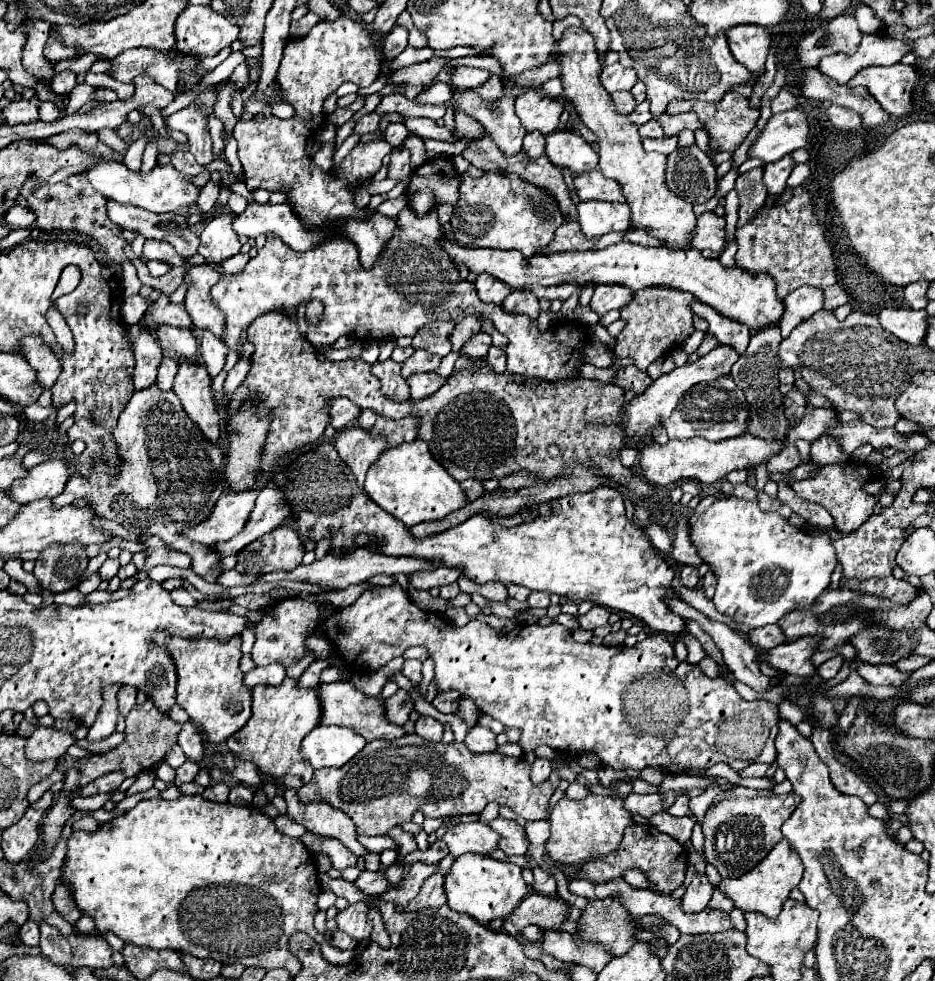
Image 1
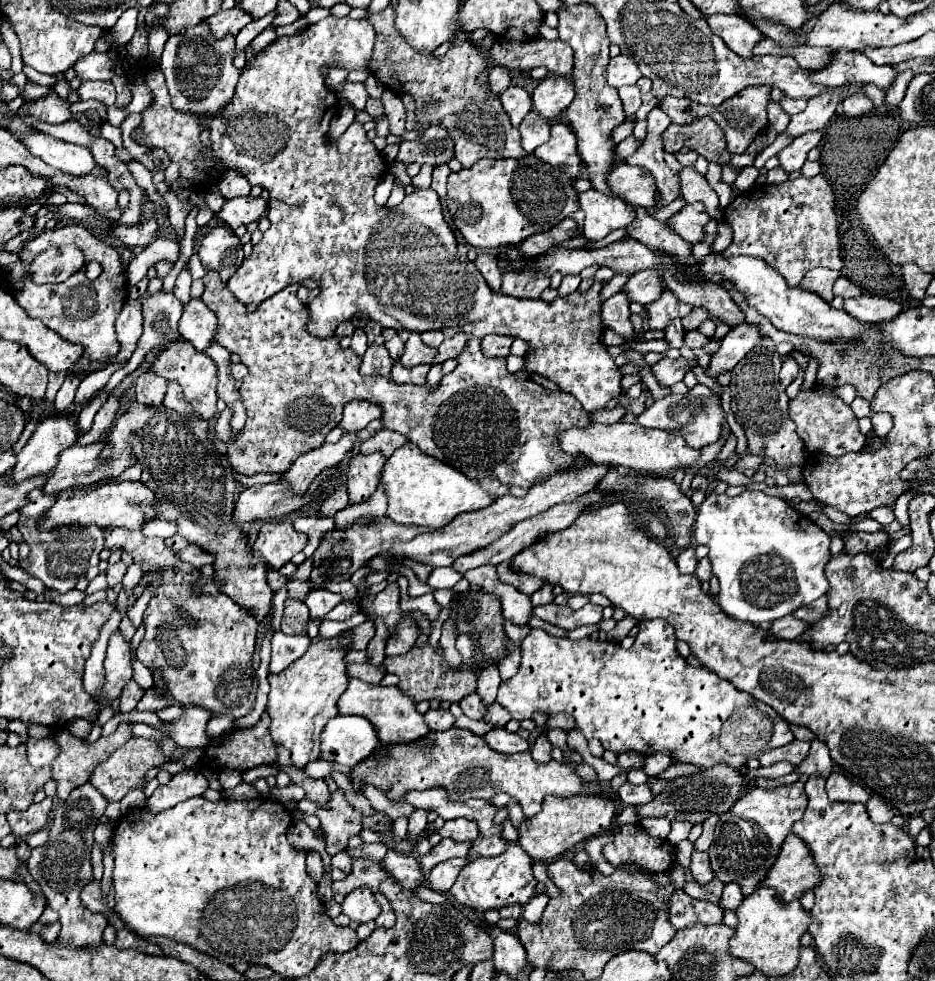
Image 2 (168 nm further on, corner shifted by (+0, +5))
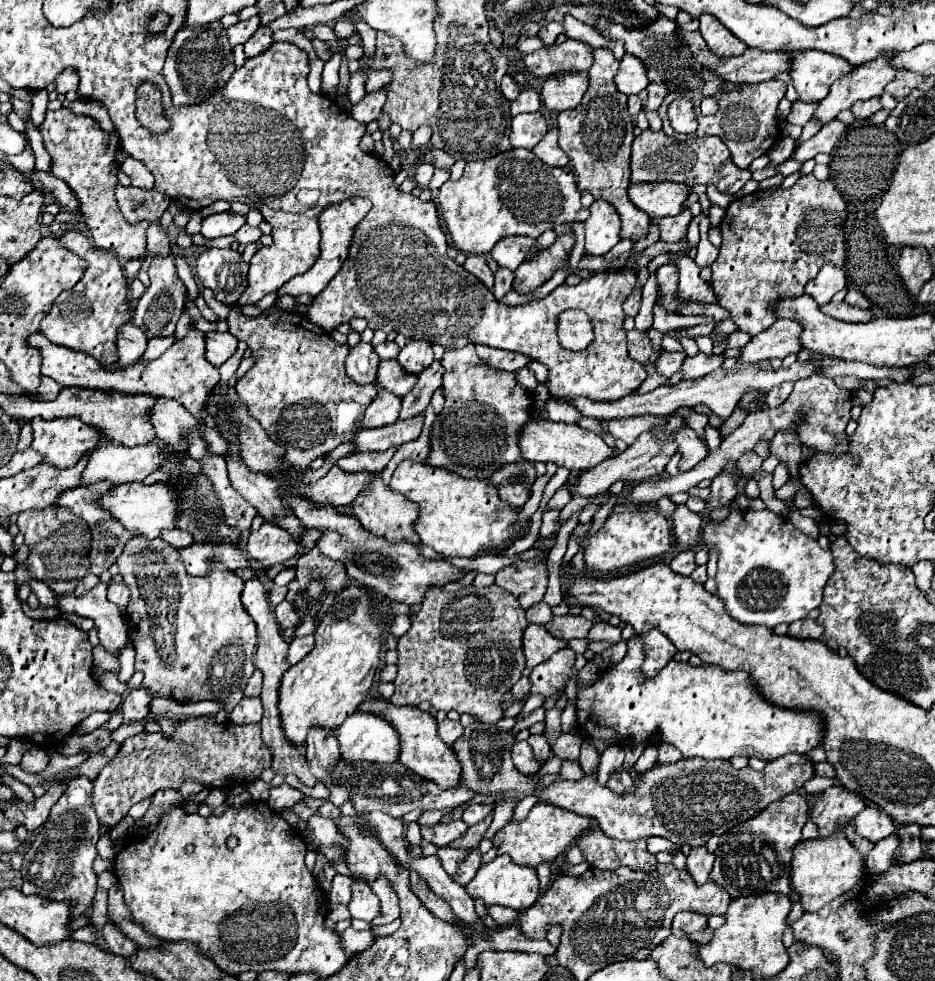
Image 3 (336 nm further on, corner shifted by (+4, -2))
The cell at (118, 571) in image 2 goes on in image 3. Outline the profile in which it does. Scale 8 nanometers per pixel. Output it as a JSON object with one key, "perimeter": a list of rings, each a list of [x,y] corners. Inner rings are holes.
{"perimeter":[[[111,583],[107,599],[119,607],[125,607],[129,603],[129,587],[125,583]]]}

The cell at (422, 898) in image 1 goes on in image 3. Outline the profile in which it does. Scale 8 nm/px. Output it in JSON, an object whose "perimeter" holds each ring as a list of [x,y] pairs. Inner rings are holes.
{"perimeter":[[[443,847],[437,851],[437,857],[443,865],[443,869],[447,871],[447,875],[455,875],[455,871],[459,869],[459,863],[467,857],[465,851],[459,851],[459,849],[451,849],[451,847]]]}

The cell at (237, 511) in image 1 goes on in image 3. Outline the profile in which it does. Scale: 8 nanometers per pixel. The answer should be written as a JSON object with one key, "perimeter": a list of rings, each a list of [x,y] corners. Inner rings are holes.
{"perimeter":[[[333,465],[331,471],[319,481],[295,483],[291,491],[295,491],[295,495],[311,495],[315,503],[323,503],[323,505],[331,503],[333,507],[343,507],[343,505],[353,503],[357,493],[367,487],[371,477],[373,473],[367,473],[367,471],[343,473],[337,465]]]}

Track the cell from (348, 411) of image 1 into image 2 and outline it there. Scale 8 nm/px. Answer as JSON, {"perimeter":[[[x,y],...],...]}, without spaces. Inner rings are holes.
{"perimeter":[[[355,400],[349,402],[343,410],[343,420],[341,420],[341,428],[353,432],[359,428],[365,428],[365,424],[369,424],[375,418],[381,418],[383,408],[381,404],[373,404],[373,402],[363,402],[363,400]]]}

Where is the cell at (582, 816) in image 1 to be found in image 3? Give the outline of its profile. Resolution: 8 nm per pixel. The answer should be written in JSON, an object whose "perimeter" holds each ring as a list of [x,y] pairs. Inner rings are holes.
{"perimeter":[[[537,803],[529,817],[521,823],[507,823],[495,837],[493,843],[499,847],[499,853],[507,853],[513,863],[525,867],[537,867],[539,863],[553,863],[559,855],[563,855],[571,845],[579,841],[579,835],[591,827],[591,819],[583,815],[575,815],[571,811],[553,807],[549,803]]]}

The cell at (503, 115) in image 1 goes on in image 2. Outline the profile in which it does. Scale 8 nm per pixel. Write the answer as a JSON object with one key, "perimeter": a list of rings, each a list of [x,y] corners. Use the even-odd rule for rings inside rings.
{"perimeter":[[[511,86],[507,88],[507,92],[503,92],[499,96],[505,112],[511,118],[511,124],[517,128],[519,122],[527,116],[527,112],[531,110],[531,94],[525,88],[519,86]]]}

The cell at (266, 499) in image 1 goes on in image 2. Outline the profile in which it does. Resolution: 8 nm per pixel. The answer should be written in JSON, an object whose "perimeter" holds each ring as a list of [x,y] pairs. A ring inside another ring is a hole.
{"perimeter":[[[373,420],[359,432],[343,430],[343,436],[337,444],[325,442],[323,446],[315,448],[313,452],[305,452],[303,456],[299,456],[295,460],[295,464],[283,474],[283,480],[287,480],[287,484],[291,484],[291,488],[295,488],[295,492],[305,492],[309,488],[309,484],[325,468],[333,468],[333,466],[339,466],[341,462],[345,462],[351,456],[355,442],[361,444],[361,442],[369,440],[373,434],[377,434],[379,430],[383,430],[381,420]]]}

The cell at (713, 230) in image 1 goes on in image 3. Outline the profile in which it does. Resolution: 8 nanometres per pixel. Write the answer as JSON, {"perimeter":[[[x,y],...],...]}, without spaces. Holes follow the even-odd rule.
{"perimeter":[[[683,209],[679,215],[653,219],[653,223],[657,223],[657,227],[661,231],[661,241],[665,241],[665,243],[679,243],[685,237],[691,219],[693,219],[691,211]]]}

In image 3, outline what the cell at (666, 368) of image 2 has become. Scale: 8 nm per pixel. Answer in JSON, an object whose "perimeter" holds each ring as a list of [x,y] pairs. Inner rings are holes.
{"perimeter":[[[695,355],[695,357],[687,357],[681,365],[681,373],[683,373],[683,381],[685,379],[699,379],[703,375],[709,375],[711,371],[715,371],[719,365],[723,363],[721,355]]]}

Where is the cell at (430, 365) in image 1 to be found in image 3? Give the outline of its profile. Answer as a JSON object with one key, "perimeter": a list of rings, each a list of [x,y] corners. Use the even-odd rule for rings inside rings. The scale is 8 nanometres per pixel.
{"perimeter":[[[409,341],[401,353],[397,355],[397,361],[399,365],[407,371],[407,373],[413,373],[413,375],[419,375],[425,367],[429,367],[433,363],[433,349],[431,349],[431,343],[427,341]]]}

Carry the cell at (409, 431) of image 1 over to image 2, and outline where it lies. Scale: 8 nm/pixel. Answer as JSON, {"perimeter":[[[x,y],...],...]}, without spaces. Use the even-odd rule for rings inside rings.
{"perimeter":[[[387,428],[383,432],[377,432],[373,440],[367,440],[361,444],[361,454],[373,454],[381,452],[385,458],[389,458],[397,448],[401,448],[407,442],[407,438],[399,432],[389,432]]]}

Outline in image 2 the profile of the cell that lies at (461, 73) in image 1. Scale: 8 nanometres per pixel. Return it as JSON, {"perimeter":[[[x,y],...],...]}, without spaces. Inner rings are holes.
{"perimeter":[[[503,66],[489,68],[489,84],[491,84],[491,90],[495,94],[505,92],[511,86],[511,74],[509,74],[509,70],[503,68]]]}

